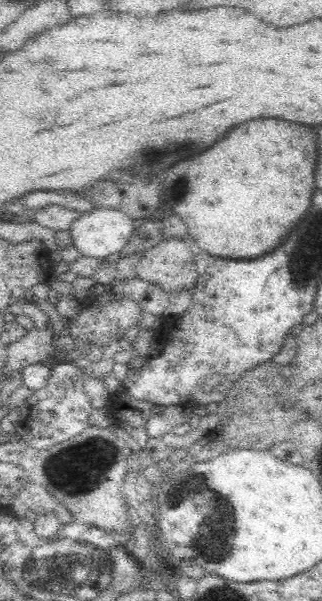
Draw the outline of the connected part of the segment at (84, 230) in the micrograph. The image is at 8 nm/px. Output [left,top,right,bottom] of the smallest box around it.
[69,209,135,261]

